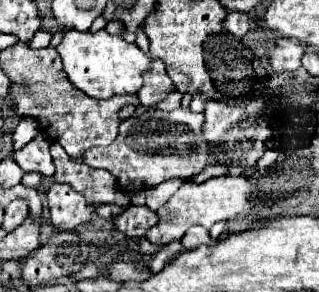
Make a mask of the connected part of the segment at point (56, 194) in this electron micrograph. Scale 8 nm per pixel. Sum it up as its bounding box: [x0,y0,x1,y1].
[47,183,101,231]

